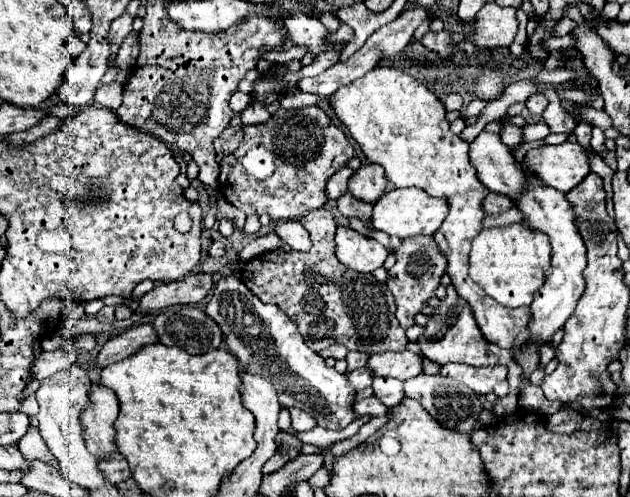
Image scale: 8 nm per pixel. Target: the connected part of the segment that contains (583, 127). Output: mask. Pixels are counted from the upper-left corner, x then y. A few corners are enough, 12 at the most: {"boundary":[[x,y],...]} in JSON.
{"boundary":[[581,121],[574,129],[577,142],[587,150],[593,150],[588,133],[591,125]]}

